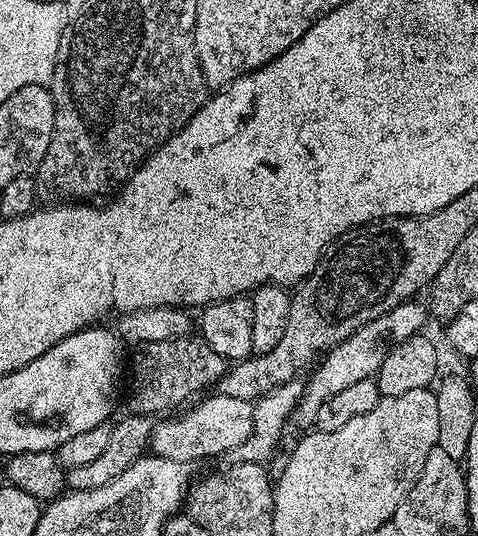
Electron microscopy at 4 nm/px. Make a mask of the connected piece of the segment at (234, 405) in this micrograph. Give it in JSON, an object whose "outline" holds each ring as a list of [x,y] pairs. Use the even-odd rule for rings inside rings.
{"outline":[[[216,393],[201,400],[202,403],[186,415],[181,415],[178,419],[162,418],[162,423],[158,422],[154,426],[153,434],[149,437],[152,454],[171,461],[192,464],[193,459],[209,459],[212,455],[236,452],[243,441],[247,441],[253,431],[253,403],[250,400]]]}

